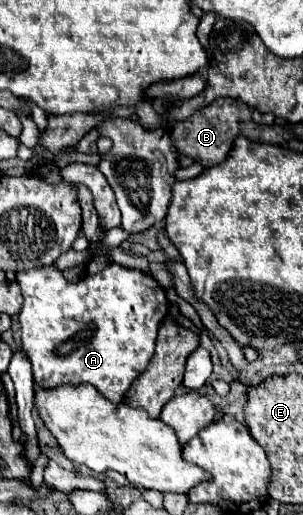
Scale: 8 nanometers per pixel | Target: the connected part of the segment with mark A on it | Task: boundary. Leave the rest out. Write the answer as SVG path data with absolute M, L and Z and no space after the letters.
M110 263L100 275L86 277L78 283L68 283L54 265L20 271L16 281L24 295L24 305L20 311L22 349L28 353L36 383L46 389L58 385L90 383L106 399L120 403L132 381L146 369L154 353L156 331L170 307L158 281L142 275L142 271L128 269L118 263Z

